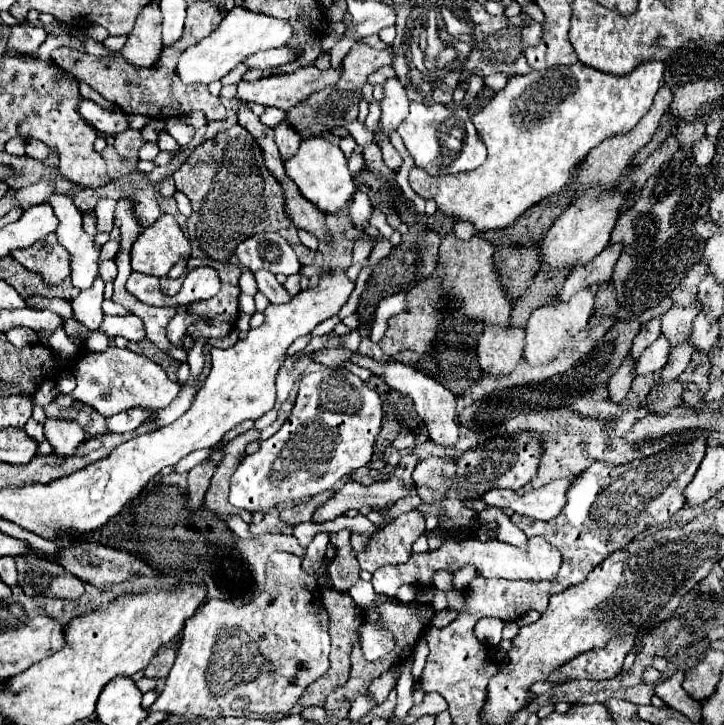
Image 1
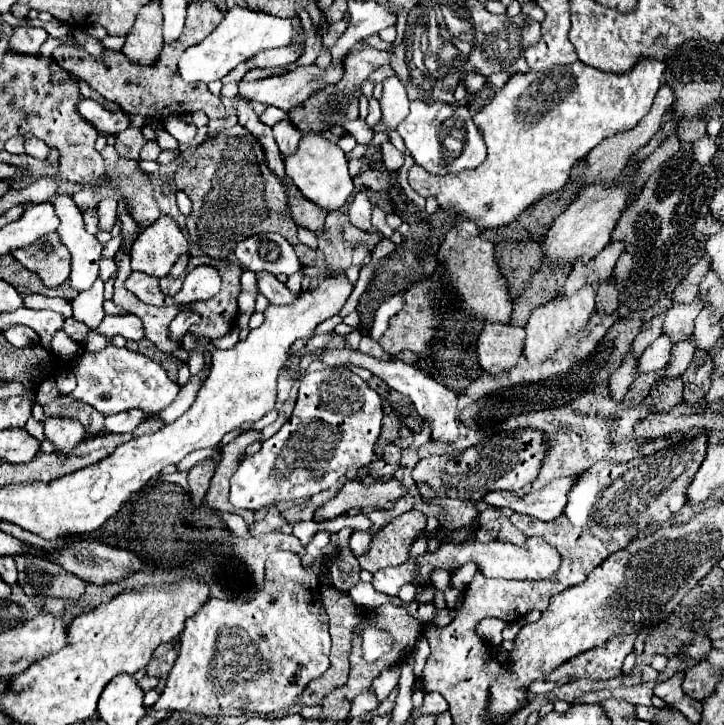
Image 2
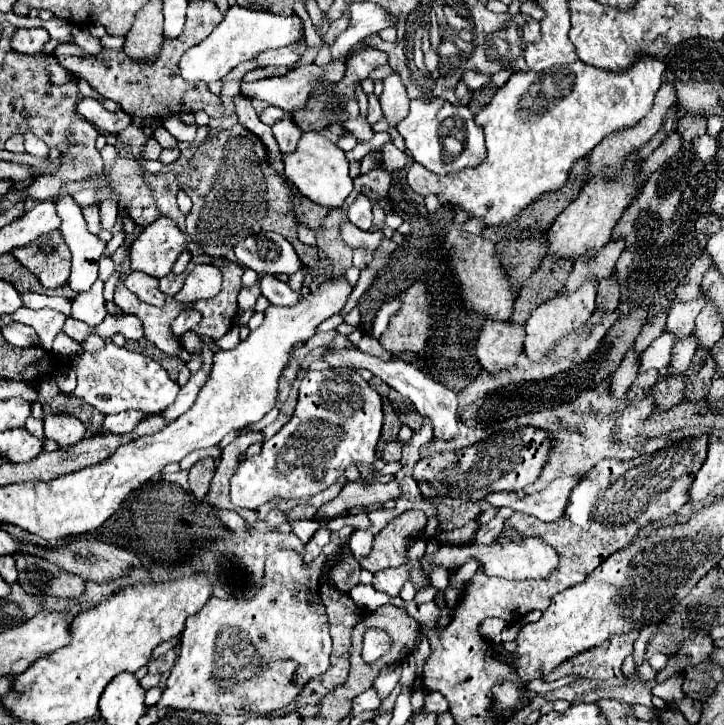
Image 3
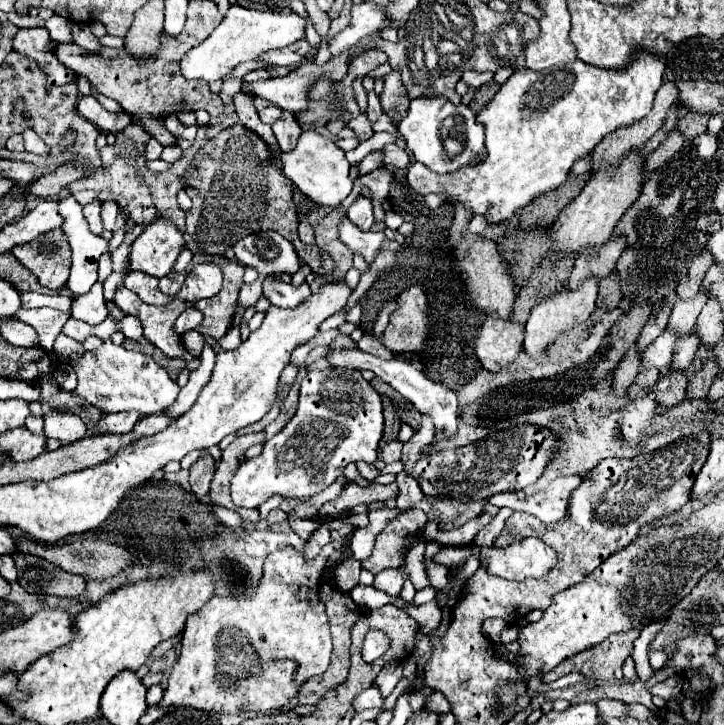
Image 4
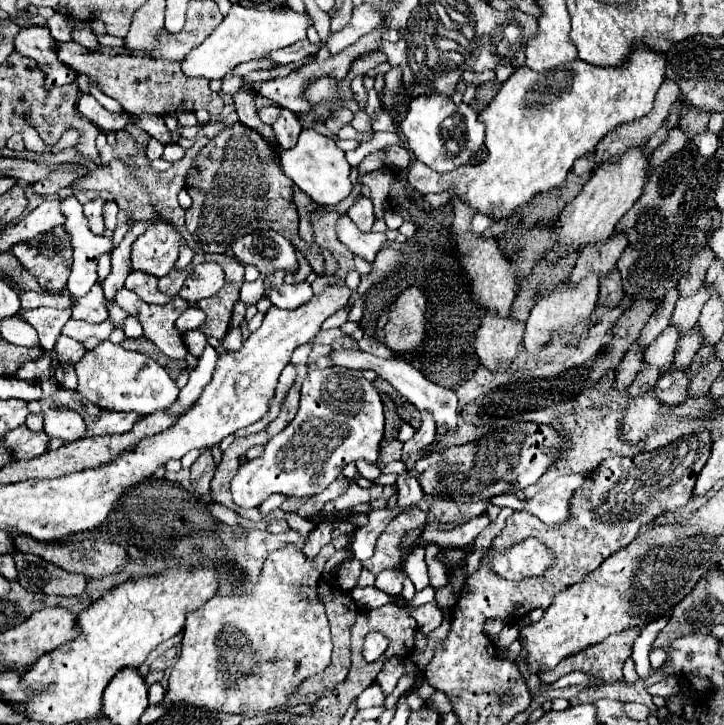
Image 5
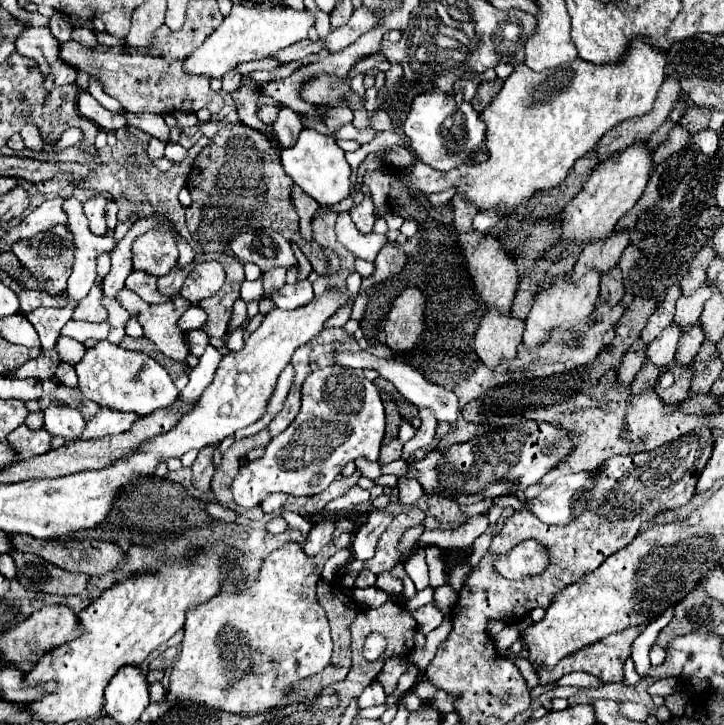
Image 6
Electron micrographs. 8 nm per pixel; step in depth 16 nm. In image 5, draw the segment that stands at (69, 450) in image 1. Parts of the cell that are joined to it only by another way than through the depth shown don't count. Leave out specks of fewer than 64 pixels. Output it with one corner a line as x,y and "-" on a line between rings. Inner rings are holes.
50,408
44,412
44,432
50,438
60,438
64,444
80,440
86,432
82,416
68,408

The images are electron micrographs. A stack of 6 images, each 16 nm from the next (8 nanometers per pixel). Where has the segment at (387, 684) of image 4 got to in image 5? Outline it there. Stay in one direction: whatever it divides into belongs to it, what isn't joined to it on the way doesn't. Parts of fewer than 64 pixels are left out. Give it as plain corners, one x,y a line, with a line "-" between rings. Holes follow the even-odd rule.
392,658
384,664
384,668
380,670
380,676
376,678
376,684
382,688
384,696
388,696
396,688
402,674
404,674
404,662
400,658

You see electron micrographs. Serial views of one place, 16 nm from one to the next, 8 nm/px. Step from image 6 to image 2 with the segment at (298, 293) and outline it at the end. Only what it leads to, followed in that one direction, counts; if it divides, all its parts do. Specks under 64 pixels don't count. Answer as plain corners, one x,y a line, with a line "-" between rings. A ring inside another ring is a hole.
264,270
256,272
256,282
260,292
270,300
270,304
288,304
298,296
298,294
292,294
282,282
278,282
274,274

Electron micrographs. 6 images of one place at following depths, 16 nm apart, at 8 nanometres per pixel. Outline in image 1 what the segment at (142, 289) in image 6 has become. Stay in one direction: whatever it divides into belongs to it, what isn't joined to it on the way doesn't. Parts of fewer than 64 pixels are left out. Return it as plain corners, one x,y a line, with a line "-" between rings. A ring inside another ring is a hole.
132,272
130,278
126,280
126,290
138,298
144,304
150,306
170,306
172,298
162,294
158,278
148,276
148,274
140,274
140,272

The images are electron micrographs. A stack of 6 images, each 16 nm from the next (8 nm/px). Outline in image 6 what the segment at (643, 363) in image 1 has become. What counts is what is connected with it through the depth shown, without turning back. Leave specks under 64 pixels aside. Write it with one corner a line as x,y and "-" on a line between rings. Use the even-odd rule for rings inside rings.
672,324
668,328
664,328
664,332
646,348
646,362
658,366
658,368
666,368
672,364
674,360
674,352
678,348
678,340
680,340
680,332
676,332
676,328
672,328

